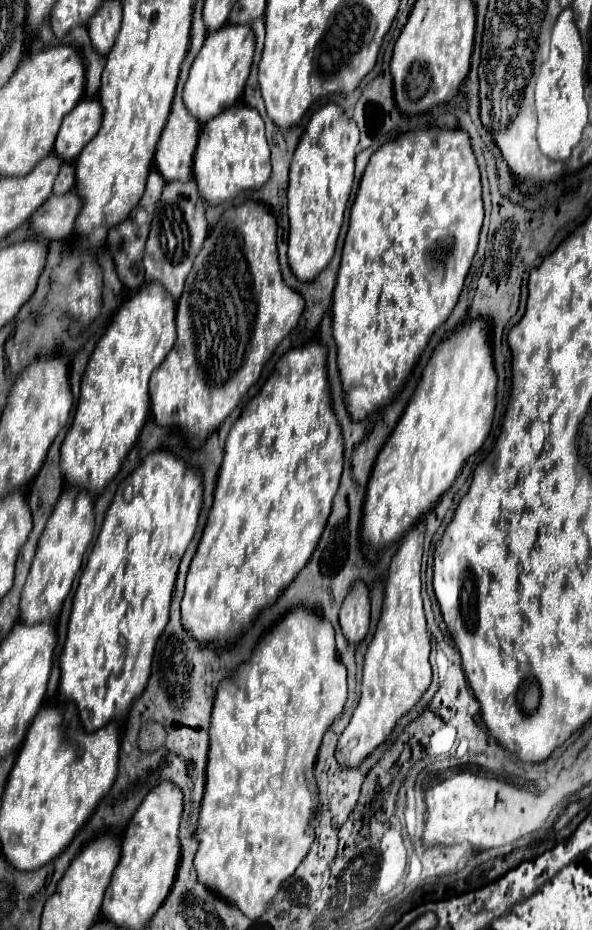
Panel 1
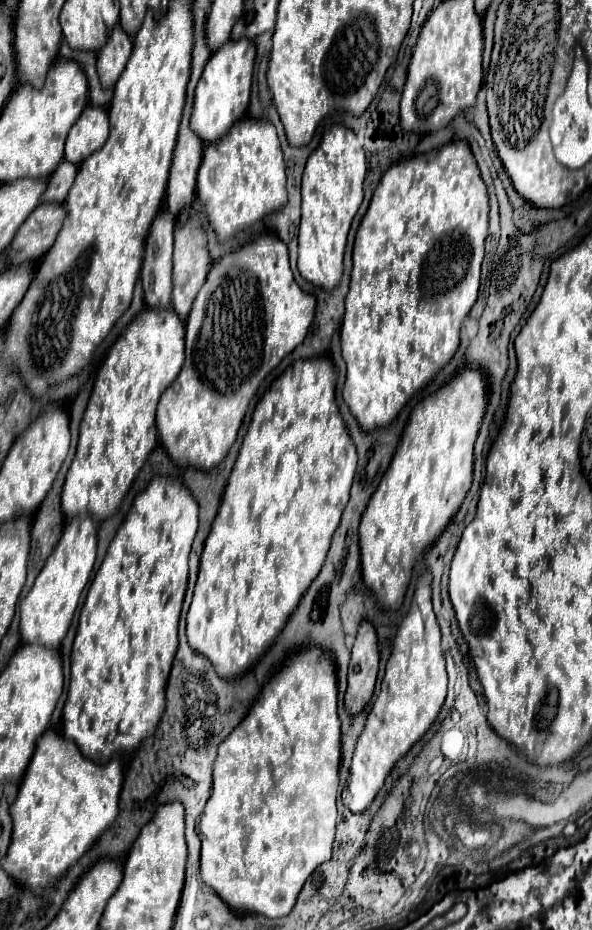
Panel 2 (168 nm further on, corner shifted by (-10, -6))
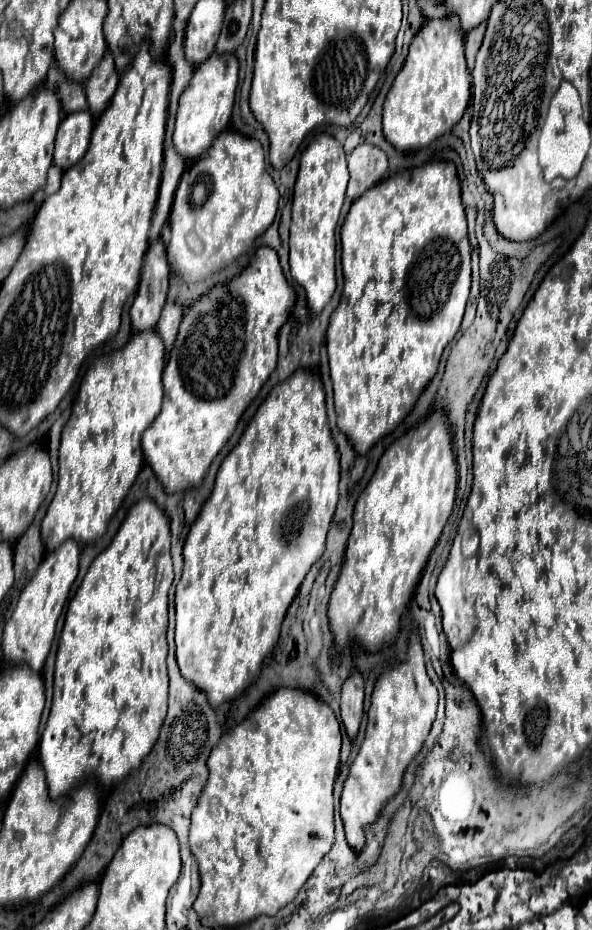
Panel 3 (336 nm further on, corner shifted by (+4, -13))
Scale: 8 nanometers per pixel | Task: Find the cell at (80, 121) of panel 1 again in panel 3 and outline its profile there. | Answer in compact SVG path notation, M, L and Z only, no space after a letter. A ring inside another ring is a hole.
M74 112L62 120L54 144L54 164L58 168L68 170L76 162L80 162L90 146L92 128L94 118L90 112Z

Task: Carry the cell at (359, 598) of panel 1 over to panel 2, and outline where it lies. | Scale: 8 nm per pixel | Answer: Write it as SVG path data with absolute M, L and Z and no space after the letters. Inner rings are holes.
M362 621L356 643L352 647L350 671L348 671L348 689L346 689L346 711L350 717L356 717L372 697L376 675L378 675L378 645L372 623Z

